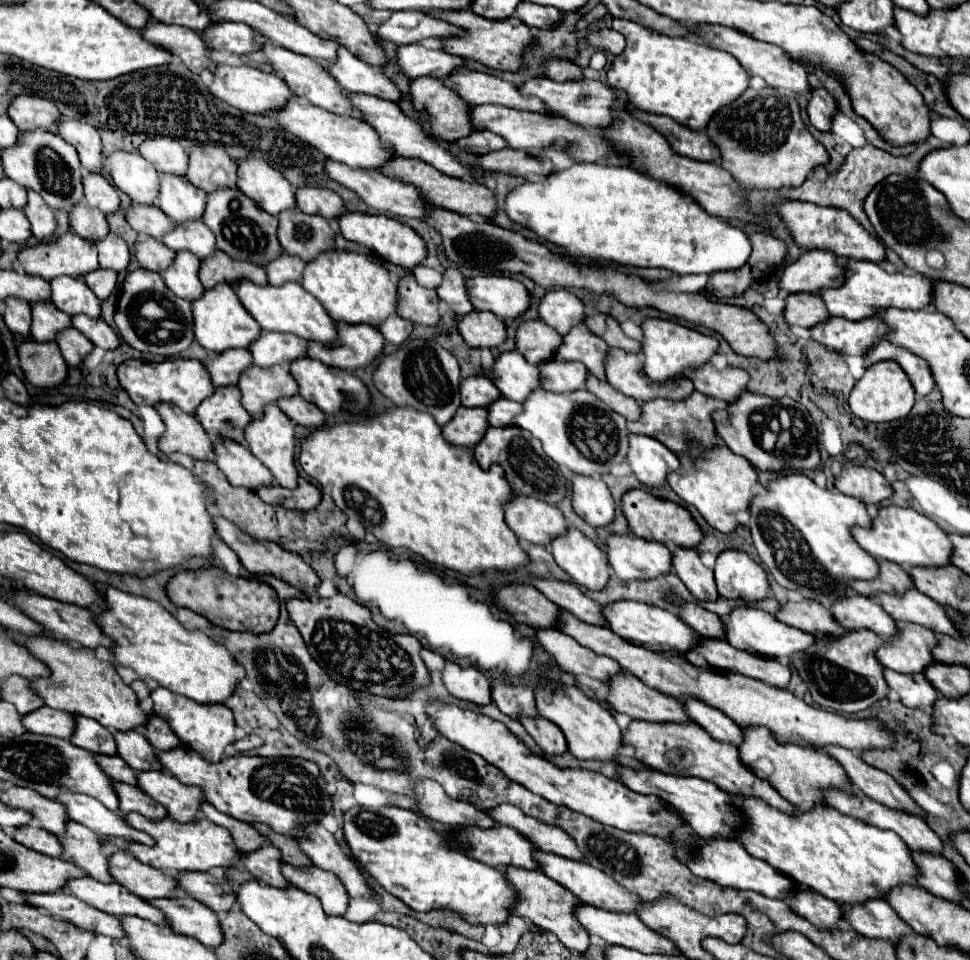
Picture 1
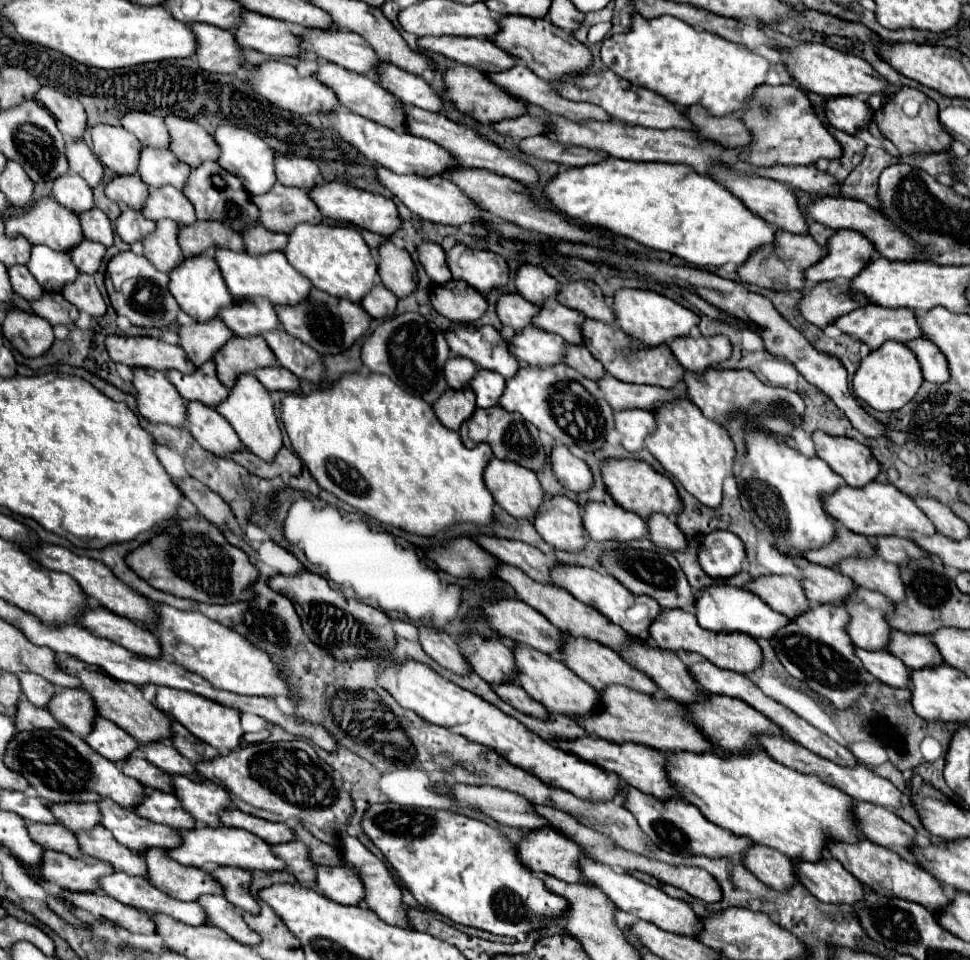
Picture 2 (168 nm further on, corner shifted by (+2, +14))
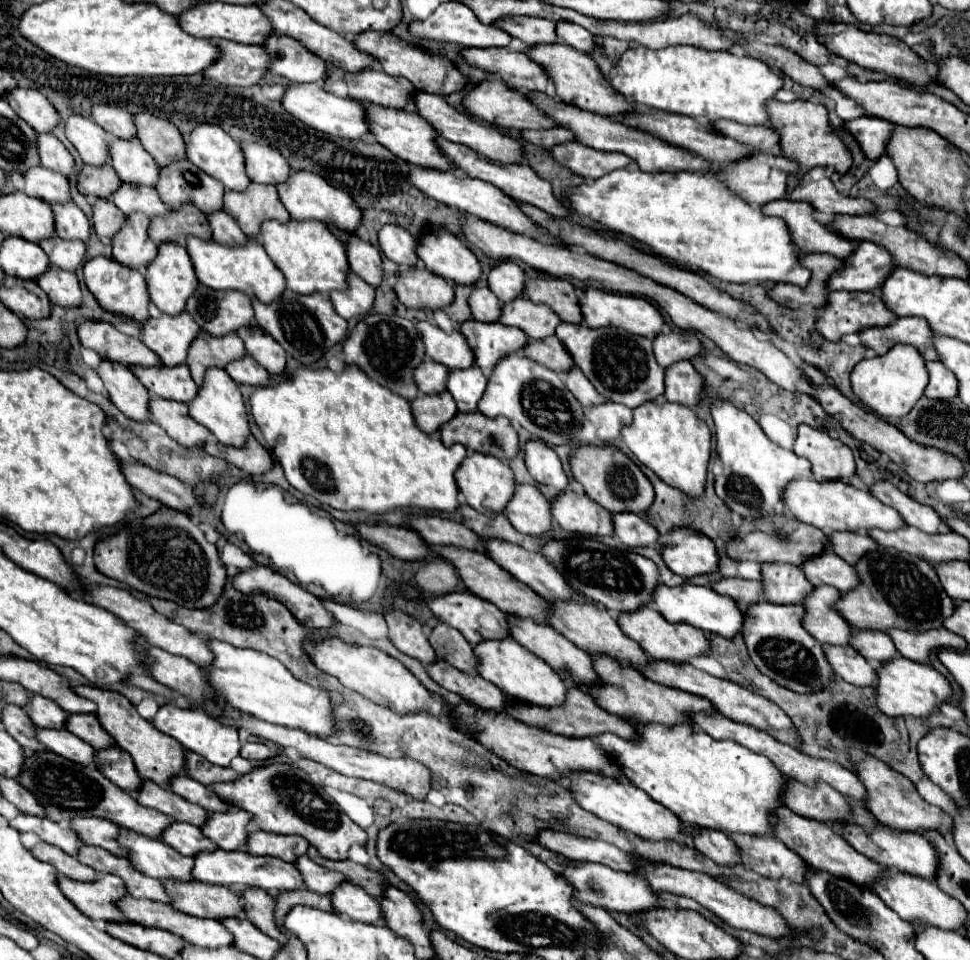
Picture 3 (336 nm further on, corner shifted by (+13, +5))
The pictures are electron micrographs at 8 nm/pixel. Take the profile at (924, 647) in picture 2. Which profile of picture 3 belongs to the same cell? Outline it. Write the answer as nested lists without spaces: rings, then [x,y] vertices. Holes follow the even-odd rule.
[[[853,629],[853,641],[849,641],[849,647],[853,647],[857,653],[861,653],[869,663],[885,663],[891,661],[897,655],[897,649],[889,635],[883,631],[869,631],[869,629]]]

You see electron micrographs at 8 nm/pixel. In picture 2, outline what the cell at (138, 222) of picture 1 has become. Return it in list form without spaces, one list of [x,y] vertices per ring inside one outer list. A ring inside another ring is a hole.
[[[116,176],[106,184],[106,196],[120,208],[136,208],[142,212],[144,200],[148,198],[148,186],[138,176]]]

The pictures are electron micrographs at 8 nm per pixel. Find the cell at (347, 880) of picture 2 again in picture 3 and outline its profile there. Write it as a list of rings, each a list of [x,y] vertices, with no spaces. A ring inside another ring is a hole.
[[[341,883],[335,893],[331,893],[331,901],[337,913],[349,915],[351,919],[363,921],[363,923],[381,923],[383,921],[383,911],[377,899],[373,899],[365,889],[351,885],[351,883]]]

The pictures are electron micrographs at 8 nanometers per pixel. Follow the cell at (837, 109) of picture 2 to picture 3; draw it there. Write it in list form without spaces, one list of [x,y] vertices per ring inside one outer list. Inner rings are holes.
[[[863,115],[859,119],[847,121],[847,127],[851,129],[851,133],[859,141],[863,153],[871,161],[877,161],[879,157],[887,155],[887,141],[889,141],[889,137],[895,129],[893,123],[889,123],[885,119],[879,119],[879,117]]]

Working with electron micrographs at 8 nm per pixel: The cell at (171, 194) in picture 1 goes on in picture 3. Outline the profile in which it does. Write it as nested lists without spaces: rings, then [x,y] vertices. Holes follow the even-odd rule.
[[[109,139],[109,157],[119,179],[125,183],[153,187],[159,179],[159,165],[153,161],[153,157],[149,157],[149,153],[145,153],[137,139]]]

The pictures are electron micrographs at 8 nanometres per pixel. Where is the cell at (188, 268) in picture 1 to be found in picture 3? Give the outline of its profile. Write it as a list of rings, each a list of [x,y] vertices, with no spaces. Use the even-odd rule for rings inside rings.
[[[131,213],[129,217],[125,217],[123,229],[117,231],[111,243],[115,261],[127,267],[149,265],[153,253],[157,253],[157,245],[149,239],[147,225],[149,225],[149,217],[145,217],[143,213]]]

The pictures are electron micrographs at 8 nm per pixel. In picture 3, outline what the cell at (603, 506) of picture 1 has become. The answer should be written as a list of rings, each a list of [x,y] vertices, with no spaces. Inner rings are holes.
[[[535,439],[525,443],[525,465],[537,483],[551,485],[557,491],[567,489],[569,481],[561,467],[561,461],[557,453],[551,447],[547,447],[543,441]]]

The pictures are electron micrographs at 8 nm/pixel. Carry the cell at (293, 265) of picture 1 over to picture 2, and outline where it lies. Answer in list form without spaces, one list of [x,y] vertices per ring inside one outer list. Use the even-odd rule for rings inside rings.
[[[256,224],[252,228],[248,228],[246,232],[242,232],[244,244],[246,244],[246,252],[252,256],[262,256],[274,250],[284,250],[288,244],[288,236],[286,234],[276,234],[266,230],[262,224]]]

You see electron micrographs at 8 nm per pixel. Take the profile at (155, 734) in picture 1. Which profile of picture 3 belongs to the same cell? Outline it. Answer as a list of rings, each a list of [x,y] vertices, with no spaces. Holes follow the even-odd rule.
[[[187,751],[187,775],[199,783],[205,785],[213,785],[217,781],[233,781],[237,777],[241,777],[241,773],[229,769],[229,767],[217,767],[211,765],[209,761],[205,761],[203,757],[199,757],[197,753]]]

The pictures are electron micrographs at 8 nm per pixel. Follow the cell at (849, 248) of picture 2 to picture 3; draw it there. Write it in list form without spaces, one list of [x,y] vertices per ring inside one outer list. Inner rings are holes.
[[[857,241],[857,251],[853,251],[849,259],[845,259],[841,273],[831,277],[829,289],[877,291],[895,269],[897,265],[893,263],[889,251],[869,241]]]

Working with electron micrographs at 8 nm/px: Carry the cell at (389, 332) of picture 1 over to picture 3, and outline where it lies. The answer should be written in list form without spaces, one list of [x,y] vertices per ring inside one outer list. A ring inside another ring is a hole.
[[[349,273],[347,275],[347,289],[337,291],[337,293],[329,293],[329,299],[331,299],[335,311],[343,319],[363,317],[373,307],[375,289],[369,283],[365,283],[361,277],[357,277],[355,273]]]

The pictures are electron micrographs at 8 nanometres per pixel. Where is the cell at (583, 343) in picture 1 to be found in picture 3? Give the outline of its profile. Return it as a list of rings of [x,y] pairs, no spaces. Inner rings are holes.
[[[517,297],[517,301],[509,301],[509,305],[501,305],[499,323],[513,325],[525,331],[531,339],[545,339],[555,333],[559,325],[559,317],[545,305],[535,305],[525,297]]]

